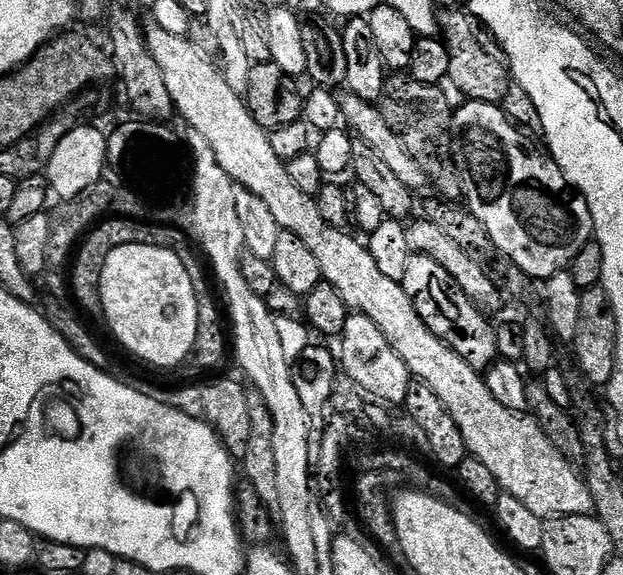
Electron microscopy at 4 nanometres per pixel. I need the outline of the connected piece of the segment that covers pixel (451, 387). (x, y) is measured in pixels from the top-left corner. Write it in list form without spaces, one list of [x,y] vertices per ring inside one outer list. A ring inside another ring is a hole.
[[[155,23],[146,24],[144,31],[147,47],[151,55],[155,55],[155,63],[159,63],[159,71],[163,71],[167,91],[171,91],[176,116],[182,117],[190,125],[188,128],[192,132],[203,135],[203,139],[211,143],[211,151],[215,151],[215,159],[219,167],[223,167],[223,171],[227,171],[227,175],[231,175],[233,182],[240,188],[251,191],[251,195],[255,195],[267,205],[271,215],[275,215],[275,223],[279,223],[282,231],[295,235],[307,245],[311,255],[315,255],[315,260],[319,263],[324,284],[335,287],[335,291],[339,293],[345,306],[353,313],[362,313],[364,317],[371,319],[371,323],[375,323],[375,327],[379,327],[379,331],[387,335],[387,343],[391,343],[399,359],[407,363],[410,374],[420,384],[435,391],[443,407],[447,407],[451,419],[459,423],[459,431],[463,431],[463,439],[467,443],[470,454],[477,457],[479,463],[486,465],[495,474],[495,479],[499,479],[502,490],[515,495],[519,503],[524,503],[529,510],[535,511],[535,515],[539,515],[542,519],[592,514],[595,509],[593,496],[578,466],[564,457],[555,447],[555,443],[551,443],[551,439],[547,439],[536,417],[528,412],[511,411],[503,407],[503,403],[495,400],[495,395],[487,391],[484,376],[478,370],[472,369],[452,347],[440,341],[425,326],[423,319],[419,319],[419,311],[415,311],[400,281],[387,279],[387,275],[379,271],[375,259],[371,259],[368,248],[362,242],[360,245],[349,234],[349,231],[331,227],[331,223],[327,223],[327,219],[319,215],[316,200],[303,195],[303,191],[299,191],[299,187],[291,183],[291,175],[287,175],[285,170],[286,162],[281,161],[279,155],[275,155],[275,150],[271,148],[269,133],[249,113],[246,98],[240,93],[231,91],[220,68],[214,62],[203,59],[203,55],[199,55],[199,51],[191,47],[188,36],[171,35],[169,31],[163,31],[163,27]]]

